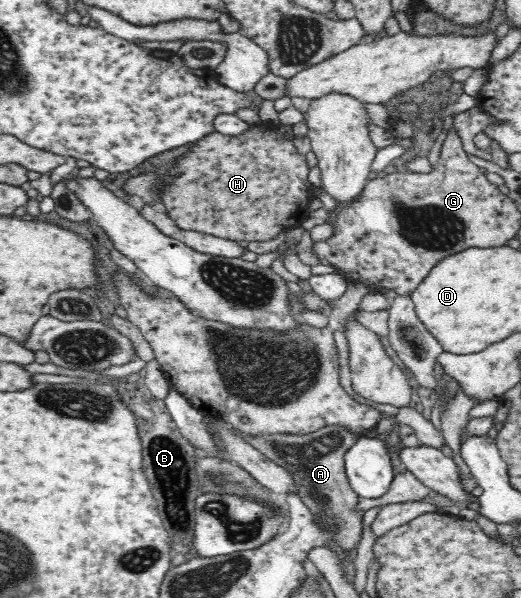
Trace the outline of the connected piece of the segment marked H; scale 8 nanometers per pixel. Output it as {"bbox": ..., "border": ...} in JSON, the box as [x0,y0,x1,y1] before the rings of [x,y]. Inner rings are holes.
{"bbox":[160,124,313,242],"border":[[[267,124],[254,125],[251,126],[246,134],[240,134],[238,136],[226,136],[214,131],[212,134],[206,135],[205,138],[196,142],[196,146],[190,149],[184,156],[177,158],[176,166],[168,170],[166,176],[164,176],[164,179],[166,179],[166,188],[164,188],[164,194],[160,196],[173,222],[182,230],[203,232],[204,234],[210,234],[220,238],[229,238],[230,240],[236,240],[238,242],[268,240],[278,234],[281,228],[290,229],[300,226],[301,222],[310,212],[310,210],[308,210],[308,204],[312,200],[311,190],[313,188],[313,186],[308,183],[307,179],[310,169],[308,165],[306,165],[305,156],[296,151],[293,142],[286,142],[286,140],[276,137],[274,131],[272,131],[273,127],[274,125]]]}

